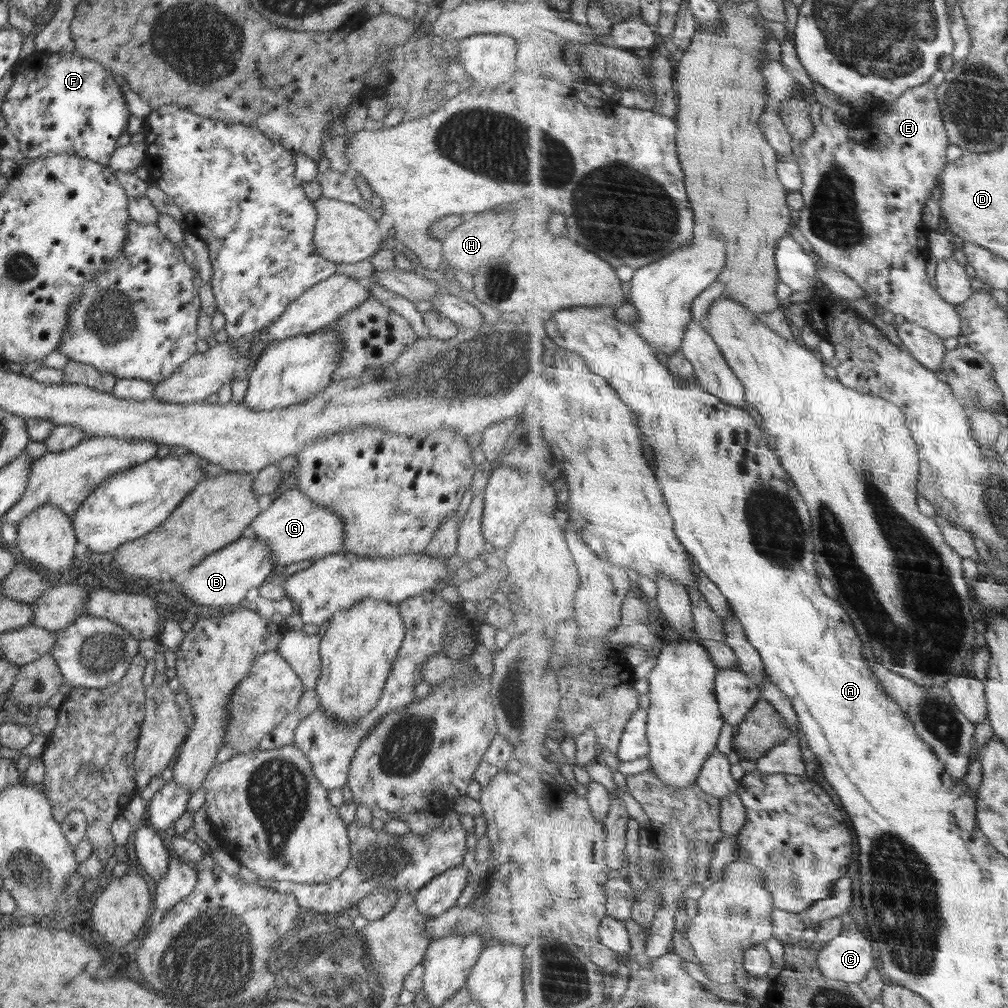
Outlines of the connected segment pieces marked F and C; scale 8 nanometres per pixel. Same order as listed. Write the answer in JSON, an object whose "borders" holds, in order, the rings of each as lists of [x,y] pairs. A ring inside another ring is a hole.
{"borders":[[[[35,51],[34,56],[29,57],[32,60],[30,66],[22,74],[13,77],[14,82],[2,99],[1,112],[8,130],[16,136],[23,156],[35,159],[60,151],[108,164],[110,155],[117,148],[120,134],[124,134],[128,128],[131,115],[121,91],[122,86],[116,82],[116,75],[96,61],[84,58],[78,51],[56,54]]],[[[855,922],[838,938],[820,948],[819,963],[825,977],[859,983],[866,980],[876,966],[874,942]]]]}

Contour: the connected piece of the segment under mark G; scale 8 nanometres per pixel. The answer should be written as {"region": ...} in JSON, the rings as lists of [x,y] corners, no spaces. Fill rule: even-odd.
{"region":[[[288,489],[274,498],[270,507],[249,524],[255,536],[270,547],[272,564],[286,567],[304,560],[322,559],[342,553],[344,546],[343,520],[330,509],[312,502],[300,489]]]}

